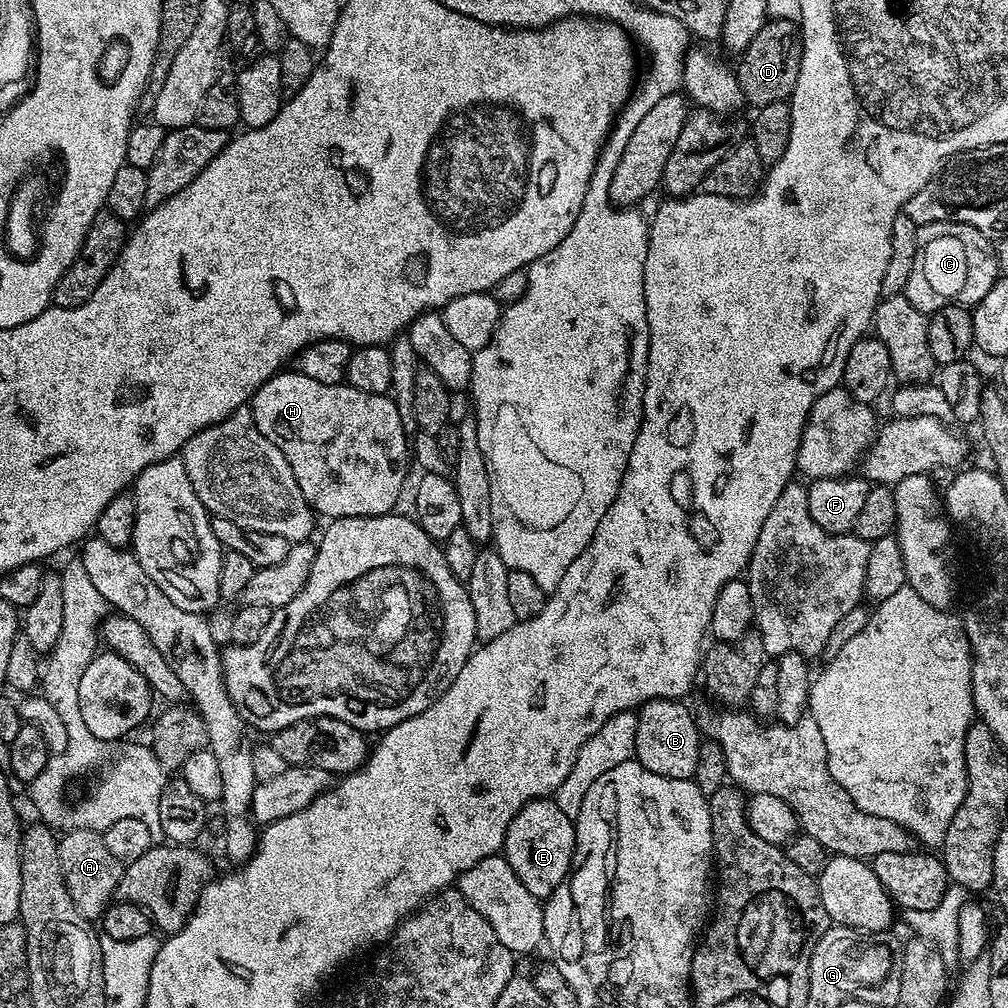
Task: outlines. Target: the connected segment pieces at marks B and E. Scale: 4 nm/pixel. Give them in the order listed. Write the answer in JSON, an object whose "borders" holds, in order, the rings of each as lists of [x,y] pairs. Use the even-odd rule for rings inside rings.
{"borders":[[[[647,700],[636,712],[638,718],[638,738],[636,739],[635,759],[646,770],[662,774],[662,778],[695,777],[698,756],[702,743],[702,733],[697,717],[680,700]]],[[[541,798],[524,804],[522,810],[518,810],[518,814],[506,830],[502,855],[505,860],[510,862],[514,874],[518,874],[522,886],[526,886],[526,890],[530,890],[530,894],[541,898],[551,896],[554,889],[572,871],[572,862],[576,855],[576,825],[573,817],[562,814],[562,810],[552,798]]]]}

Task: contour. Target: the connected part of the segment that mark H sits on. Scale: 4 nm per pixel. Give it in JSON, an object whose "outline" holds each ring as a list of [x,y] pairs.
{"outline":[[[281,370],[267,380],[258,391],[252,395],[250,407],[252,417],[258,426],[258,430],[263,436],[268,436],[278,450],[290,462],[290,470],[294,470],[294,478],[298,478],[298,486],[306,498],[308,504],[312,507],[313,513],[321,517],[339,518],[341,516],[387,516],[393,511],[392,508],[400,500],[400,495],[404,492],[404,483],[408,480],[408,464],[410,468],[410,436],[404,431],[402,418],[398,418],[398,406],[391,395],[366,394],[357,388],[351,388],[347,382],[338,384],[327,384],[326,382],[314,382],[314,378],[306,378],[299,370]]]}

